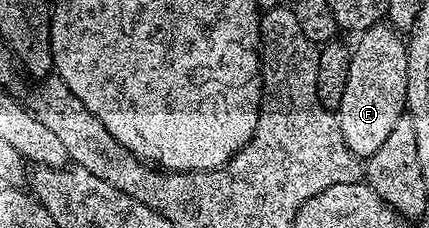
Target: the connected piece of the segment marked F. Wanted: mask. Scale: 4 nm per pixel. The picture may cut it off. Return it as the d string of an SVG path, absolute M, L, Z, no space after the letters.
M385 25L370 27L359 44L354 44L347 80L337 108L337 134L352 155L366 161L384 144L386 137L401 123L407 105L407 48L404 40Z

